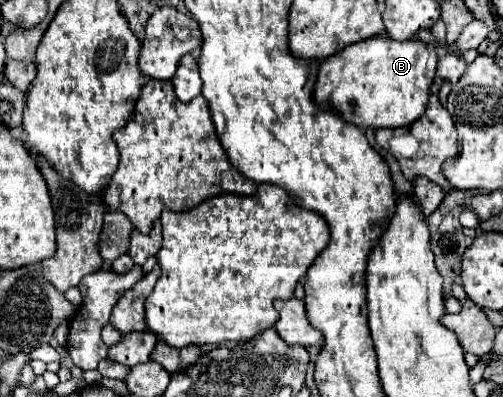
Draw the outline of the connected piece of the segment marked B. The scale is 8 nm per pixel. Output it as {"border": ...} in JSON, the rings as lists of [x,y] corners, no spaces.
{"border":[[[376,35],[374,39],[344,47],[320,63],[314,99],[318,105],[334,105],[344,121],[362,129],[406,127],[426,111],[436,63],[436,51],[420,39],[394,41],[388,35]]]}

